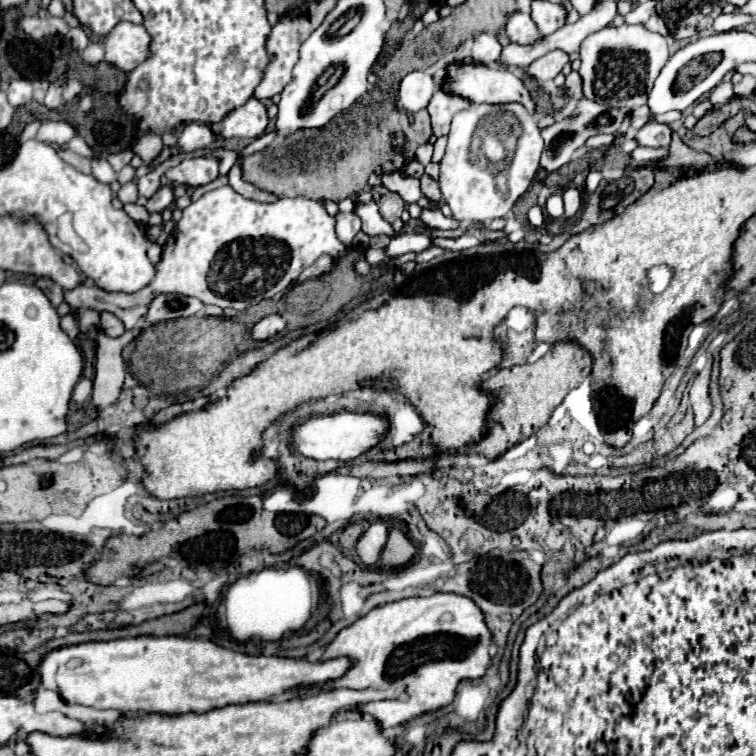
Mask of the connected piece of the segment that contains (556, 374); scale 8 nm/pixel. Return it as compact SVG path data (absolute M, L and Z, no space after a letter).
M560 342L554 344L546 352L546 356L542 356L534 364L520 364L512 368L494 370L488 378L484 378L482 386L496 394L496 406L488 414L486 438L470 446L470 450L484 452L486 456L500 456L516 442L522 442L532 436L542 424L546 424L552 410L564 400L564 396L588 378L590 368L592 358L582 346L578 346L576 342Z

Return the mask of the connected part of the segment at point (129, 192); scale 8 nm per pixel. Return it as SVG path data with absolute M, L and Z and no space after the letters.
M134 182L122 184L122 188L120 188L120 192L118 192L118 198L120 198L122 204L136 202L136 198L138 198L138 188L136 188L136 184L134 184Z

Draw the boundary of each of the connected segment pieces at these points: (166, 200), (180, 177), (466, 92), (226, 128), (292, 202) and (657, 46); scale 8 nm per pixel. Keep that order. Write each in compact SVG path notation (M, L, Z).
M164 186L160 188L152 198L148 198L148 204L146 204L146 210L152 214L152 212L162 212L166 206L170 206L170 202L174 200L174 192L170 186Z
M186 158L180 164L164 172L168 182L186 184L186 186L204 186L218 176L218 160L214 158Z
M450 64L450 80L444 84L444 90L450 94L458 94L464 96L468 100L472 100L474 104L508 104L508 102L518 102L524 108L528 108L530 114L536 114L536 104L528 92L528 88L524 86L524 82L512 74L508 68L500 66L500 64L492 64L492 66L456 66Z
M250 98L242 108L234 108L220 122L210 124L210 130L222 138L258 138L268 124L266 108L260 100Z
M222 186L206 192L182 210L182 218L176 222L166 250L162 250L162 260L156 264L158 272L146 288L134 294L120 294L80 284L66 290L64 298L72 308L112 312L130 330L144 320L154 296L184 294L200 298L204 304L246 310L252 304L284 294L292 280L318 256L330 254L332 258L340 258L346 250L348 248L336 238L334 216L330 216L320 202L308 198L278 198L276 202L262 204L240 196L230 186Z
M644 24L606 26L590 34L580 46L580 76L584 80L584 98L612 108L632 108L646 104L650 88L670 58L668 38L648 30Z

